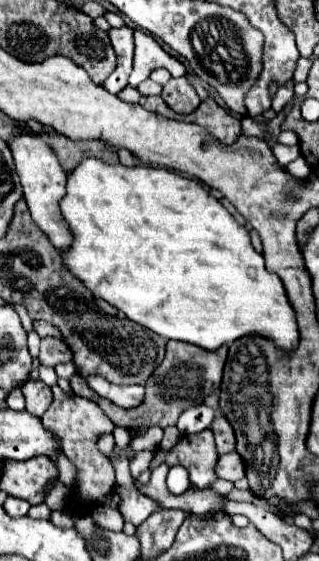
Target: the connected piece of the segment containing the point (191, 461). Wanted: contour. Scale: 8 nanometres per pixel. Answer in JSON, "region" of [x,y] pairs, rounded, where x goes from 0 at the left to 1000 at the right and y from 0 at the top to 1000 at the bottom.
{"region":[[[665,765],[583,775],[533,804],[495,800],[483,825],[476,836],[502,832],[508,825],[520,825],[527,832],[545,829],[577,832],[596,843],[596,861],[621,872],[665,865],[683,854],[671,840],[683,825],[683,804],[677,804]]]}

